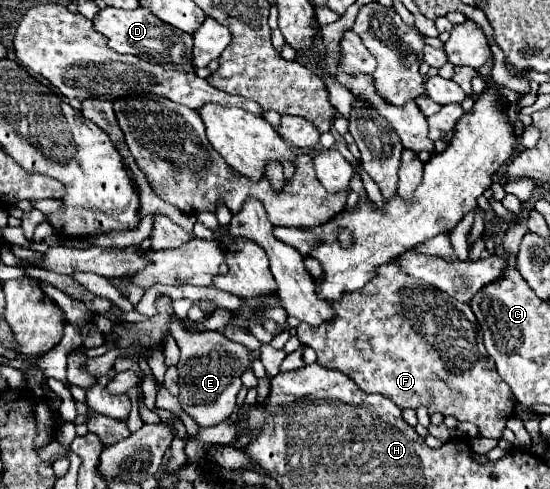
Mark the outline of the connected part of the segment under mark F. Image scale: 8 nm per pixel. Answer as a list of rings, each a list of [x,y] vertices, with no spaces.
[[[388,263],[378,269],[376,277],[358,291],[346,293],[342,301],[332,303],[336,317],[318,329],[300,323],[298,341],[312,347],[318,353],[318,365],[348,375],[364,393],[380,393],[392,399],[400,409],[426,407],[428,413],[440,411],[452,415],[458,421],[470,421],[478,427],[482,437],[500,439],[506,429],[506,421],[514,415],[516,399],[510,387],[504,385],[496,373],[494,361],[488,357],[484,345],[480,345],[480,325],[468,303],[456,301],[446,293],[440,293],[424,281],[416,281],[400,271],[400,265]]]

